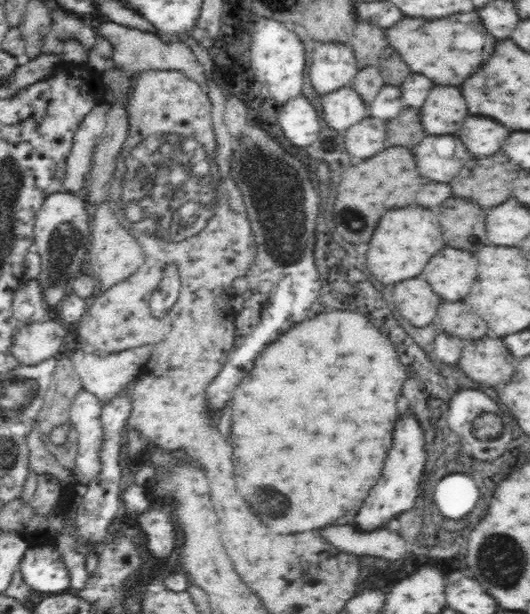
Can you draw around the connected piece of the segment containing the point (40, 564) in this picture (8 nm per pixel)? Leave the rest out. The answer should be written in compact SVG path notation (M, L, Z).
M52 544L31 546L20 561L24 581L36 591L63 594L70 589L70 574Z

